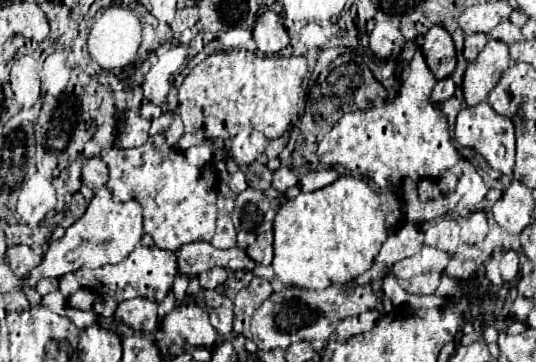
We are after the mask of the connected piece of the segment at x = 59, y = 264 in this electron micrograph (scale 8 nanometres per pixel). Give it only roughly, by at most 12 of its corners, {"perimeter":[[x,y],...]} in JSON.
{"perimeter":[[106,187],[20,279],[120,263],[142,239],[140,203]]}

